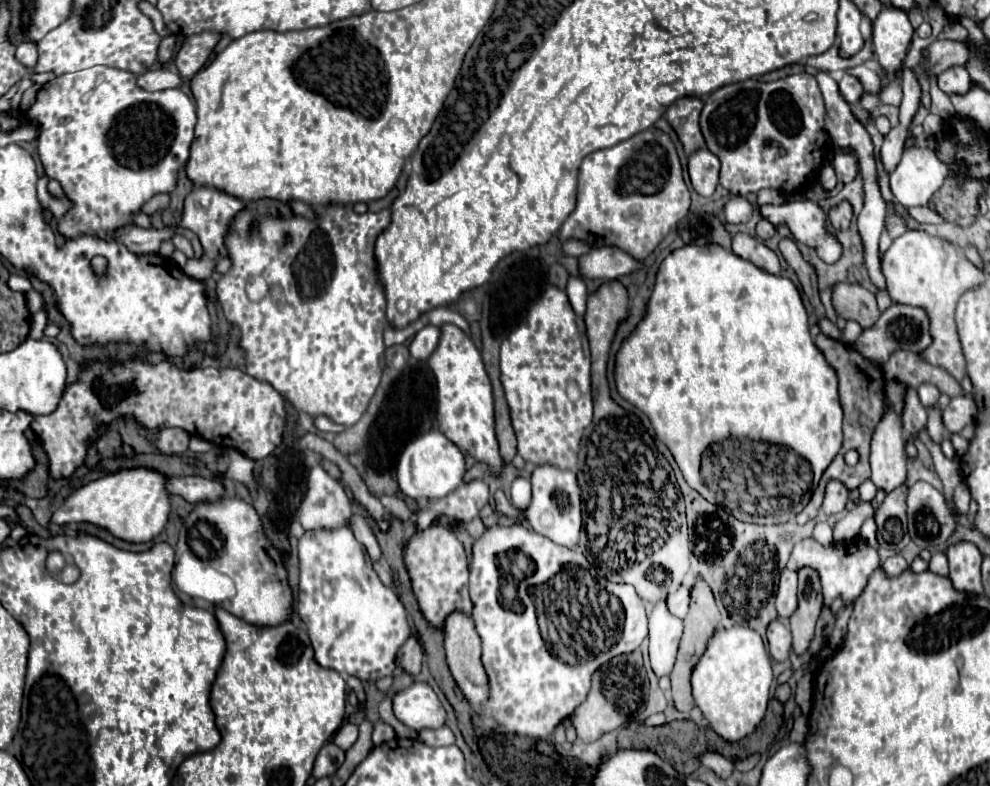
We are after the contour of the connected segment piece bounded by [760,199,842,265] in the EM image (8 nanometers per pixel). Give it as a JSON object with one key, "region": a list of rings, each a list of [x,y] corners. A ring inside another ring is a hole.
{"region":[[[786,201],[782,205],[762,205],[762,217],[770,223],[786,223],[794,239],[812,247],[818,257],[832,265],[842,257],[842,247],[826,223],[826,213],[816,201]]]}

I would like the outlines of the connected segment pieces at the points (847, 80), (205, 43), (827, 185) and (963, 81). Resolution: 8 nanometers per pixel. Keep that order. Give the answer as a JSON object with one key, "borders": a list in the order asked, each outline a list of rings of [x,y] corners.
{"borders":[[[[844,75],[840,81],[838,81],[838,87],[840,87],[840,95],[844,95],[844,99],[848,99],[848,103],[858,103],[860,95],[864,93],[860,81],[852,75]]],[[[204,31],[198,35],[186,37],[174,57],[174,65],[176,65],[178,73],[188,79],[194,77],[202,69],[202,65],[206,63],[208,55],[212,53],[218,39],[220,39],[220,35],[212,33],[212,31]]],[[[829,163],[823,165],[819,170],[819,179],[823,188],[830,191],[837,185],[837,177],[833,167]]],[[[954,65],[938,75],[938,87],[948,95],[966,93],[970,89],[970,83],[972,83],[972,79],[970,79],[968,71],[960,65]]]]}

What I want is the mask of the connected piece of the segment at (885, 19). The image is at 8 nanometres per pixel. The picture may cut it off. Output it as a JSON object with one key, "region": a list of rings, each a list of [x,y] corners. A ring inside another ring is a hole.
{"region":[[[884,7],[874,21],[874,55],[878,63],[894,73],[900,69],[912,41],[912,25],[904,9]]]}

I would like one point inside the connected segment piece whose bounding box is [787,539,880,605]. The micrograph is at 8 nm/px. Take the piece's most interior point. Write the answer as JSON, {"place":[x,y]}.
{"place":[844,571]}

